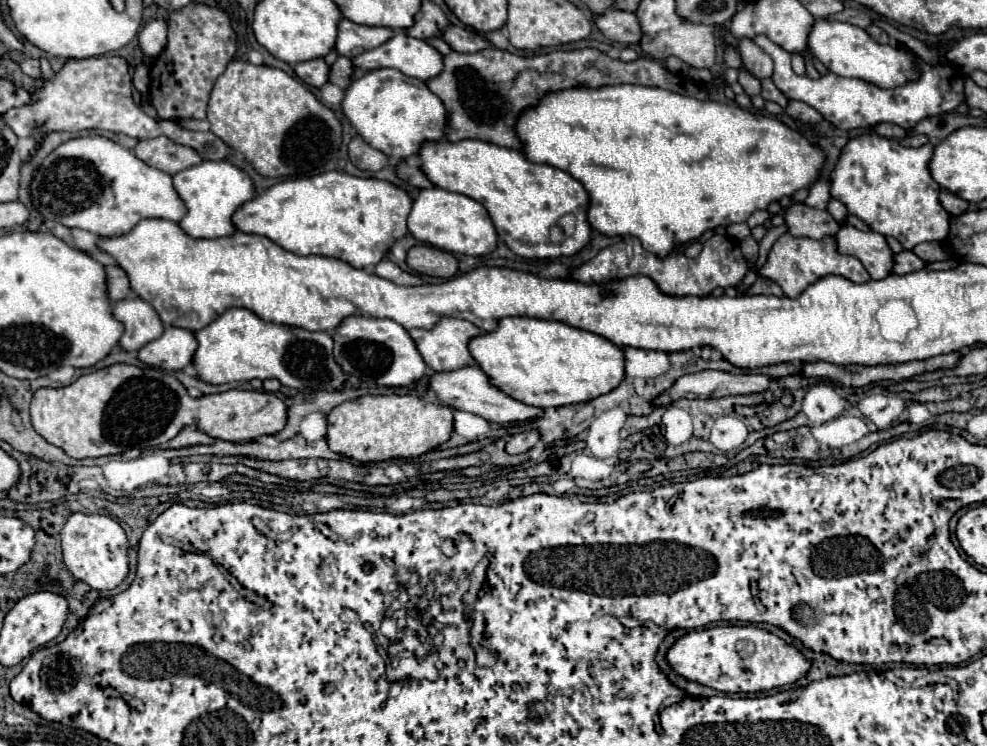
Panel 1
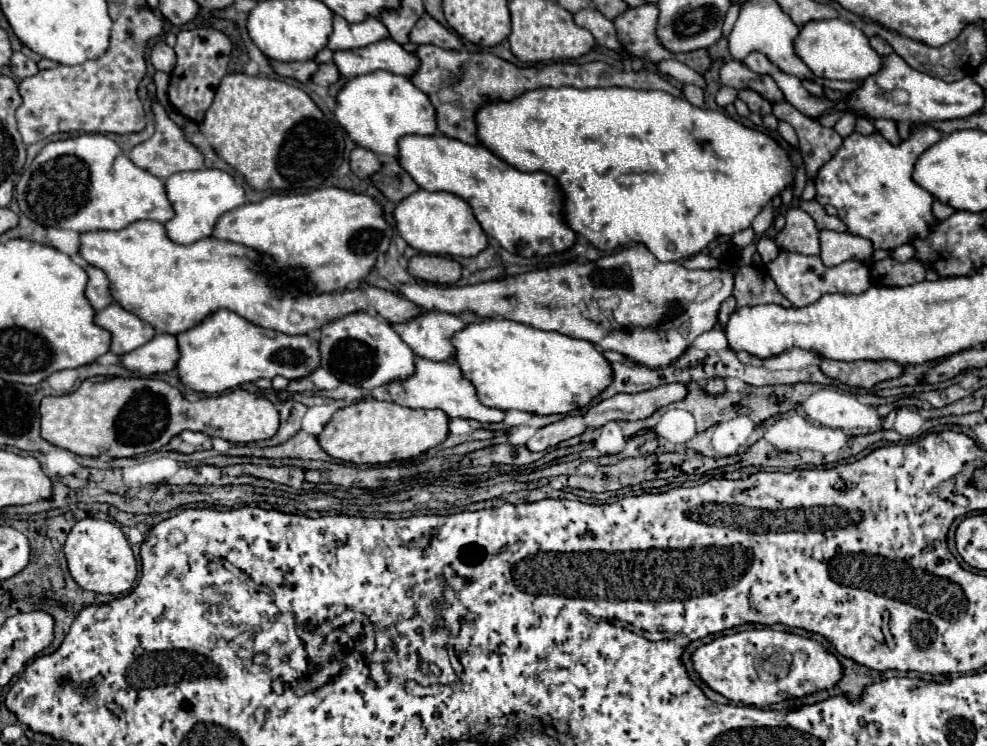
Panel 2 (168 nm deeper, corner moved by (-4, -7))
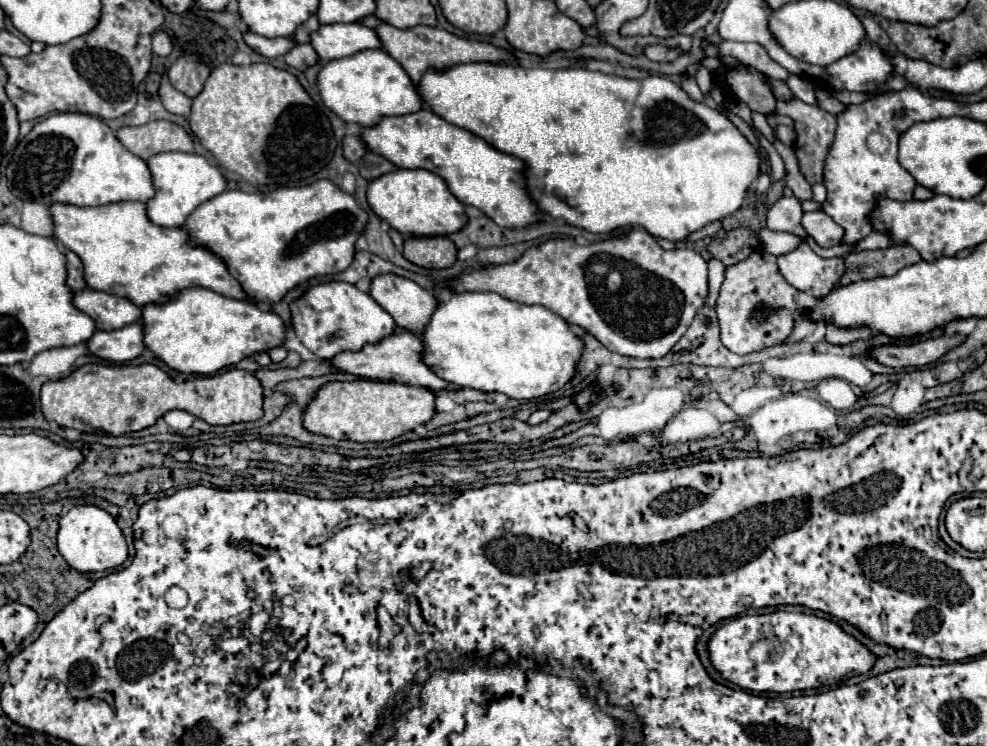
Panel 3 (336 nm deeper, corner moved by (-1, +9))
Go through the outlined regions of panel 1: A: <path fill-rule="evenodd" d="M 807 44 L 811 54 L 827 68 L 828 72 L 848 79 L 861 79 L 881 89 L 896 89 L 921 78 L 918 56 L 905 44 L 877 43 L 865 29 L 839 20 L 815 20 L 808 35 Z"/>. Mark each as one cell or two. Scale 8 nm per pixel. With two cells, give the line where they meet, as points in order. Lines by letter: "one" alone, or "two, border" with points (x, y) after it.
A: one

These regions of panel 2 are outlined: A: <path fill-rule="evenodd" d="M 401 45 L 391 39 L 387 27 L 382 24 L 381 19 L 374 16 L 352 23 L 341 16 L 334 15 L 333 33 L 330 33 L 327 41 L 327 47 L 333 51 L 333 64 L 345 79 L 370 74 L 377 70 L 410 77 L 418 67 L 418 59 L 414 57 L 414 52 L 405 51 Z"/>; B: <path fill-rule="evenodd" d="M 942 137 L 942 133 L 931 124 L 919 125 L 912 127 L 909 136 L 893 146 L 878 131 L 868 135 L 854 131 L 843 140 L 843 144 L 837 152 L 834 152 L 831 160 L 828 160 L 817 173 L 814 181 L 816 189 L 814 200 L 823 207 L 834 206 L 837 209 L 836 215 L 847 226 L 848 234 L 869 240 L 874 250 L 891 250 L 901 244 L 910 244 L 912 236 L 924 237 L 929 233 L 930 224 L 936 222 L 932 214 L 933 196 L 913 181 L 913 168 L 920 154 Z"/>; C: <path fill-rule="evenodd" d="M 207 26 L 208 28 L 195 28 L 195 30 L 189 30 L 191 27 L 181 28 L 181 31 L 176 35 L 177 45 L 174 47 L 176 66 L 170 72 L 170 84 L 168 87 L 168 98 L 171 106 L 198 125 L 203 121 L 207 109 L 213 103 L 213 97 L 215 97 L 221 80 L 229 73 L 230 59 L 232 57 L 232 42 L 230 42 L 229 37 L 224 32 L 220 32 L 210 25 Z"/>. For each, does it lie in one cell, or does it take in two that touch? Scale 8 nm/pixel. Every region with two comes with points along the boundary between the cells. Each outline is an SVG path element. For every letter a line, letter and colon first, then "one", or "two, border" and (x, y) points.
A: two, border (390, 37), (385, 37), (360, 47), (338, 48), (333, 51)
B: one
C: one

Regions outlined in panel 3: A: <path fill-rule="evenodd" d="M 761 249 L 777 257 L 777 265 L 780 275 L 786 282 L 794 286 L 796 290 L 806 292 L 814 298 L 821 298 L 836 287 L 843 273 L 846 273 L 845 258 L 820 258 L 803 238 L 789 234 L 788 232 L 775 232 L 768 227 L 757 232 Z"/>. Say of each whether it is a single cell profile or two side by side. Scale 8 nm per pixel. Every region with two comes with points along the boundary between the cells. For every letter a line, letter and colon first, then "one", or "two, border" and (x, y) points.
A: two, border (803, 240), (794, 249), (777, 257)

